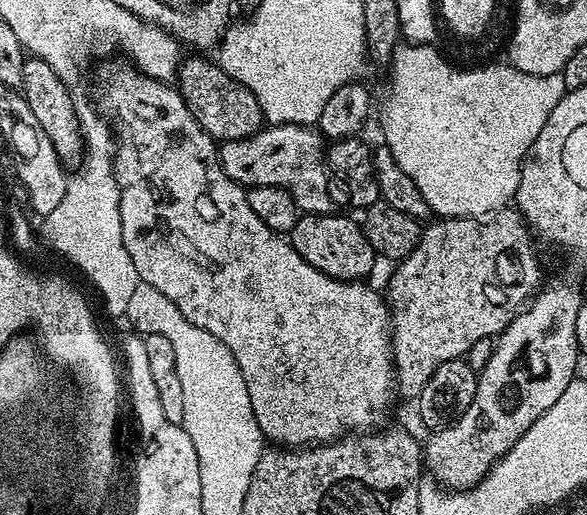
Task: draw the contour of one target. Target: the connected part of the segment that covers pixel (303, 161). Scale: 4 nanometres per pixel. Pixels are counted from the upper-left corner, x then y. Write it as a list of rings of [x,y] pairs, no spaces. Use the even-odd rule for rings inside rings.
[[[296,122],[262,125],[250,138],[222,142],[219,146],[221,167],[231,180],[246,188],[250,186],[278,186],[295,200],[298,211],[306,214],[332,214],[335,206],[329,199],[331,175],[317,159],[317,142],[312,129]]]

